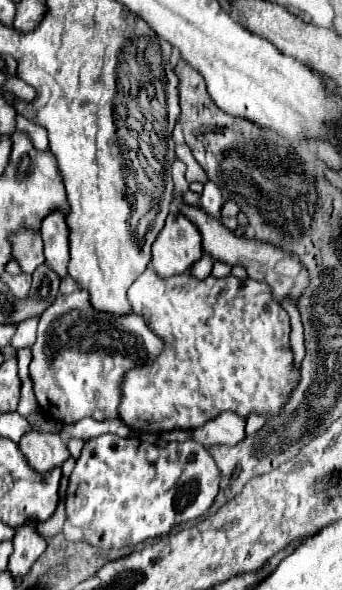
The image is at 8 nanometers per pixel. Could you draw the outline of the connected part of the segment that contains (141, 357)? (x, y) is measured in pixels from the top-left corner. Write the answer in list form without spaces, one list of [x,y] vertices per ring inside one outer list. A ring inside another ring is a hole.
[[[84,289],[74,291],[72,295],[58,295],[54,305],[50,305],[38,321],[38,337],[32,345],[32,363],[30,363],[30,379],[34,383],[36,399],[44,411],[54,421],[60,423],[78,423],[84,417],[92,417],[96,421],[118,417],[120,405],[120,379],[128,369],[148,365],[156,359],[156,355],[164,349],[162,339],[158,339],[148,327],[146,321],[136,315],[110,315],[104,311],[96,311],[90,307],[90,295]]]

